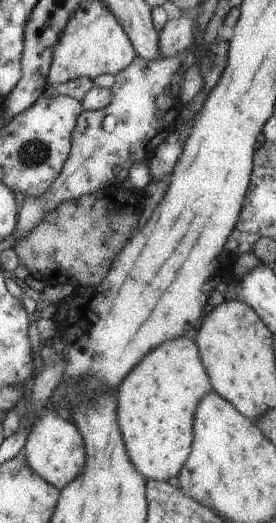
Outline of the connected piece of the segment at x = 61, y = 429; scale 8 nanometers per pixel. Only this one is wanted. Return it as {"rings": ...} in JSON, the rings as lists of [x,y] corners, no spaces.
{"rings":[[[49,406],[45,407],[38,416],[32,417],[32,426],[26,435],[26,440],[21,450],[25,454],[25,459],[30,469],[58,490],[66,483],[69,483],[69,480],[72,480],[81,471],[85,459],[84,443],[74,423],[69,421],[63,413]]]}

